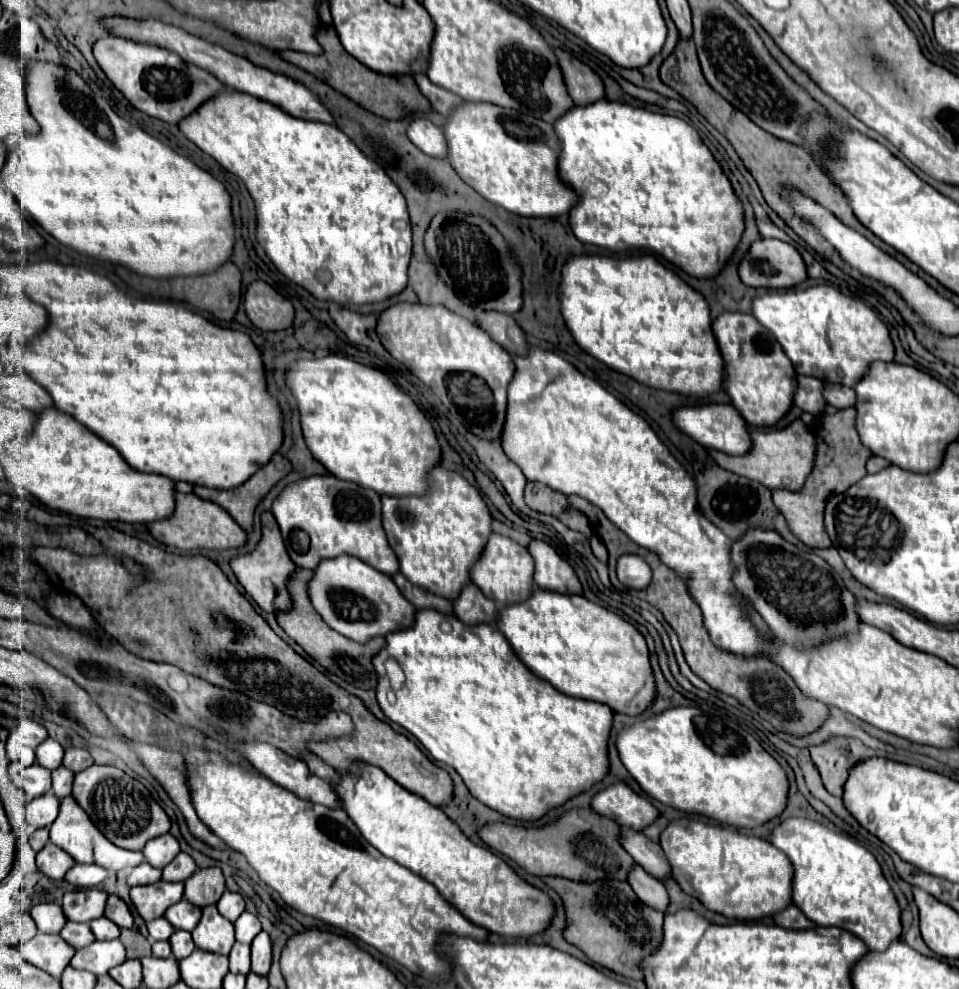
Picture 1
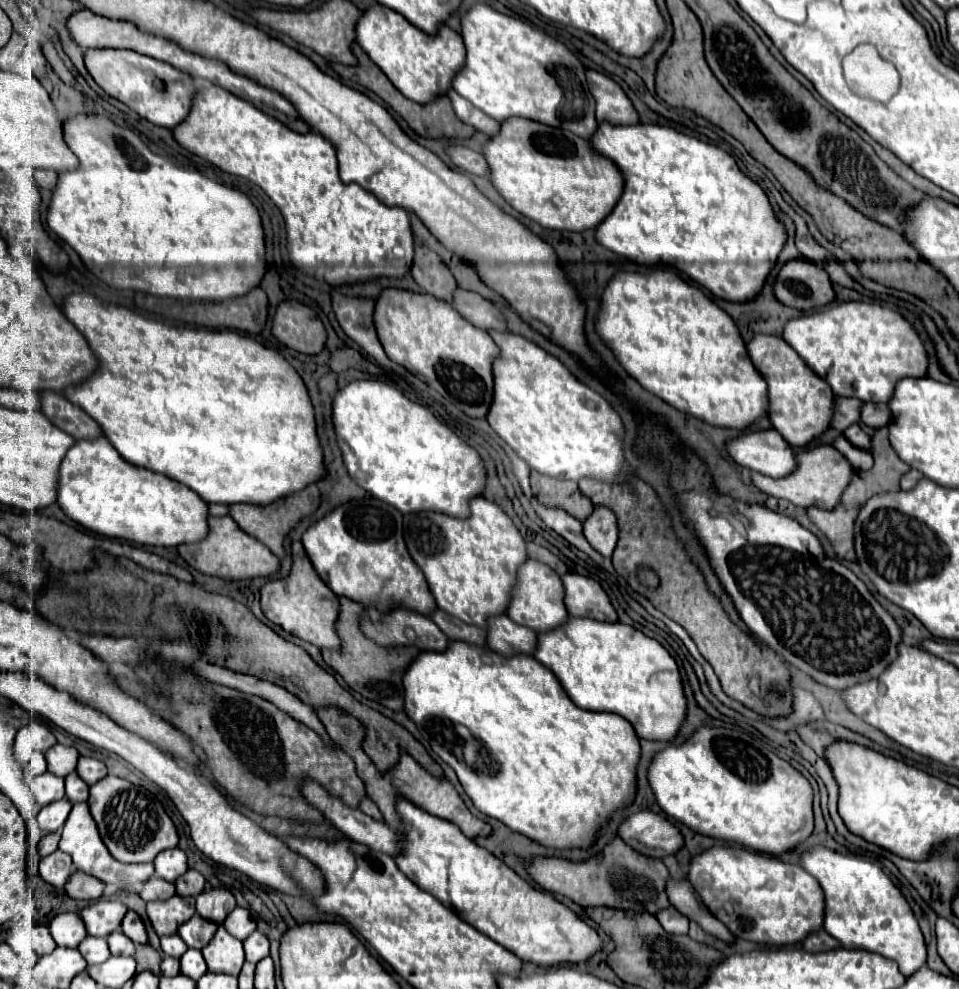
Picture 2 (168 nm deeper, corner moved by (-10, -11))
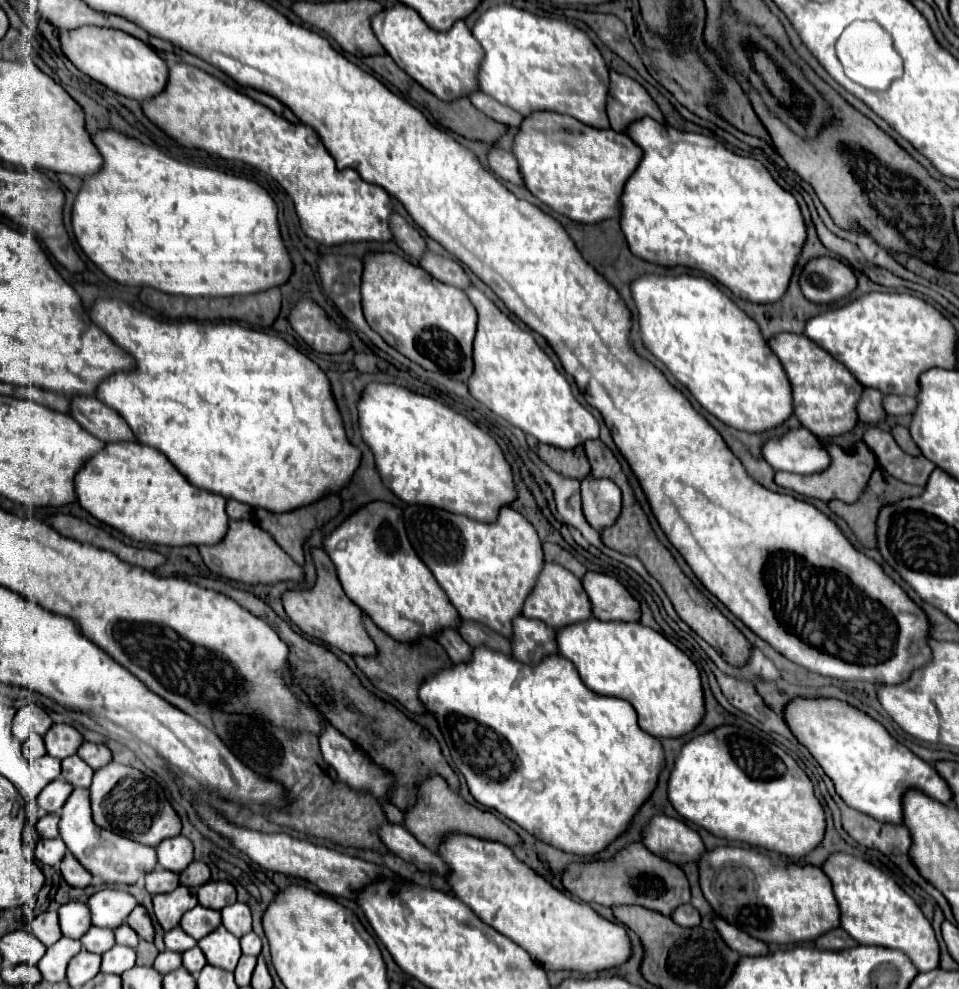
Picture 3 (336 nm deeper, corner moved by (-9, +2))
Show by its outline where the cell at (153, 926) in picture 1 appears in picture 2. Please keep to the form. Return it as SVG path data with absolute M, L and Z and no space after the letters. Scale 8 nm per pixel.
M176 933L168 935L168 937L162 937L160 943L162 943L162 951L166 955L170 955L170 957L182 957L186 953L186 949L188 949L188 945Z

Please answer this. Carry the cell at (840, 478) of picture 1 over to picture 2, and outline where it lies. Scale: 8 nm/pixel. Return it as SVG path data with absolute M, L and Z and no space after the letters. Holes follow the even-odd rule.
M880 427L876 429L876 433L872 435L872 449L870 449L872 457L874 457L874 467L870 471L854 471L852 475L852 481L850 485L844 489L842 493L842 499L840 503L832 509L832 511L824 511L824 509L816 509L816 507L808 507L806 513L808 513L808 519L826 535L826 539L832 543L834 547L834 553L840 557L840 559L848 559L848 561L854 561L856 559L856 553L854 553L854 519L860 511L860 507L872 497L872 495L878 495L878 493L886 493L886 491L898 491L900 485L900 477L904 473L910 471L910 467L900 461L896 457L896 453L892 451L890 443L888 443L888 429L886 427ZM846 525L848 525L848 535L846 535Z

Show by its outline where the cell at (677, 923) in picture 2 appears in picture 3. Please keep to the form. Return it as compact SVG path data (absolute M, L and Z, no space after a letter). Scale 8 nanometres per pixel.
M685 904L685 906L679 906L673 916L671 916L679 926L699 926L701 922L701 914L691 906L691 904Z

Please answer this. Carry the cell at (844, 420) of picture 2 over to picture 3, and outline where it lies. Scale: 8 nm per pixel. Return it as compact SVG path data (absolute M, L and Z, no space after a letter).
M865 388L865 394L857 406L859 420L869 426L877 426L887 418L887 412L883 410L883 398L885 394L875 388Z

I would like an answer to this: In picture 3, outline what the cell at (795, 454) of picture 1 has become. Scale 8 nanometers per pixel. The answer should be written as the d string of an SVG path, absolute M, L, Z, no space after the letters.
M859 442L855 448L845 450L841 446L827 446L829 454L831 454L831 466L821 472L821 474L811 474L811 476L801 476L801 474L789 474L789 472L777 472L775 474L775 482L787 490L793 490L797 494L809 496L809 498L817 498L823 502L831 502L831 500L843 500L847 504L859 500L859 496L863 494L863 488L867 488L867 480L871 478L871 472L877 468L877 458L871 452L871 448L867 448L865 442Z

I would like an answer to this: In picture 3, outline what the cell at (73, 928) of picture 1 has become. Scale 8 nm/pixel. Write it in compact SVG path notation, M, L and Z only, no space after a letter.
M93 926L87 934L83 934L81 944L83 944L83 948L89 950L89 952L103 954L103 952L107 952L109 948L115 946L115 936L113 936L113 930L109 930L109 928L95 928L95 926Z

